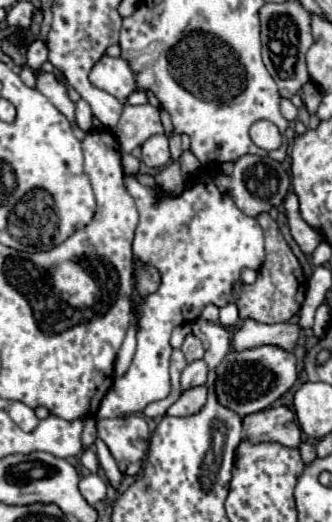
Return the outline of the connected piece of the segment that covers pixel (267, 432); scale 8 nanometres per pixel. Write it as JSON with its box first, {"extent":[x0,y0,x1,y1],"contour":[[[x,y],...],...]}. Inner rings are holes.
{"extent":[244,407,300,447],"contour":[[[270,407],[244,417],[244,437],[252,443],[276,441],[286,447],[300,445],[300,429],[288,407]]]}

